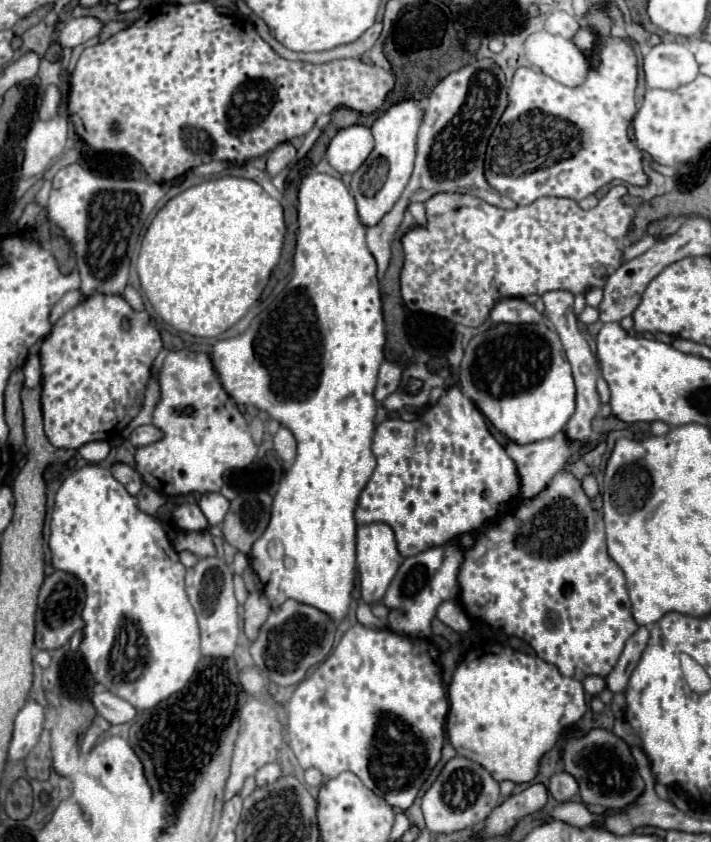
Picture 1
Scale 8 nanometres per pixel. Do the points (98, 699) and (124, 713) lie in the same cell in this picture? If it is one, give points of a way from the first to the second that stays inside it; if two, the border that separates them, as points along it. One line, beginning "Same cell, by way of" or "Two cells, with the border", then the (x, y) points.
Same cell, by way of (108, 700)

